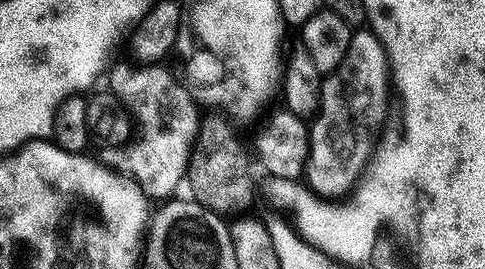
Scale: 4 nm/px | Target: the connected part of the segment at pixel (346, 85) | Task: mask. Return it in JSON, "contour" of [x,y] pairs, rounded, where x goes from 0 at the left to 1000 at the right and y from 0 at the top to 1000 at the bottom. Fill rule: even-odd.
{"contour":[[[738,104],[707,234],[664,297],[662,394],[637,465],[637,606],[625,658],[656,732],[709,736],[744,669],[790,494],[802,346],[806,361],[802,223],[790,160],[759,104]]]}

